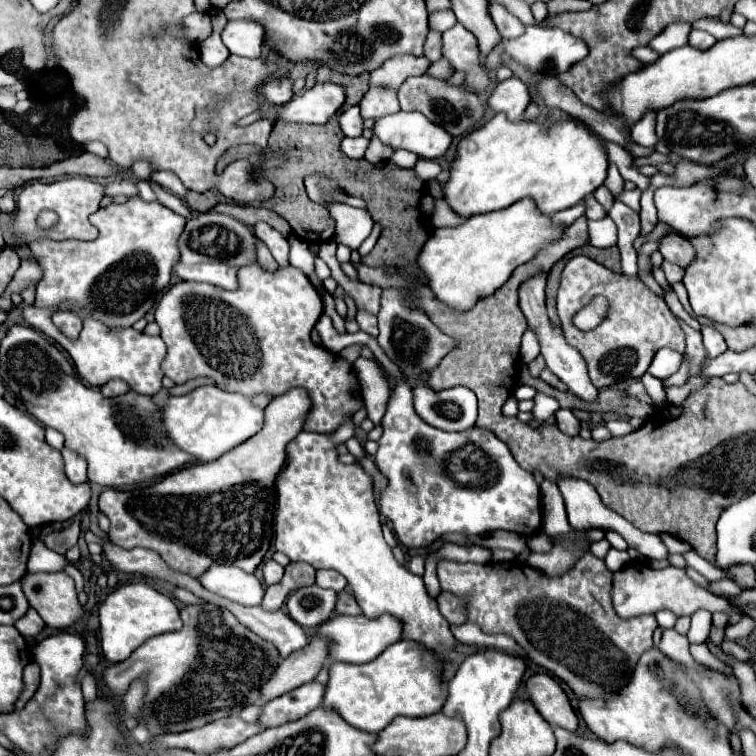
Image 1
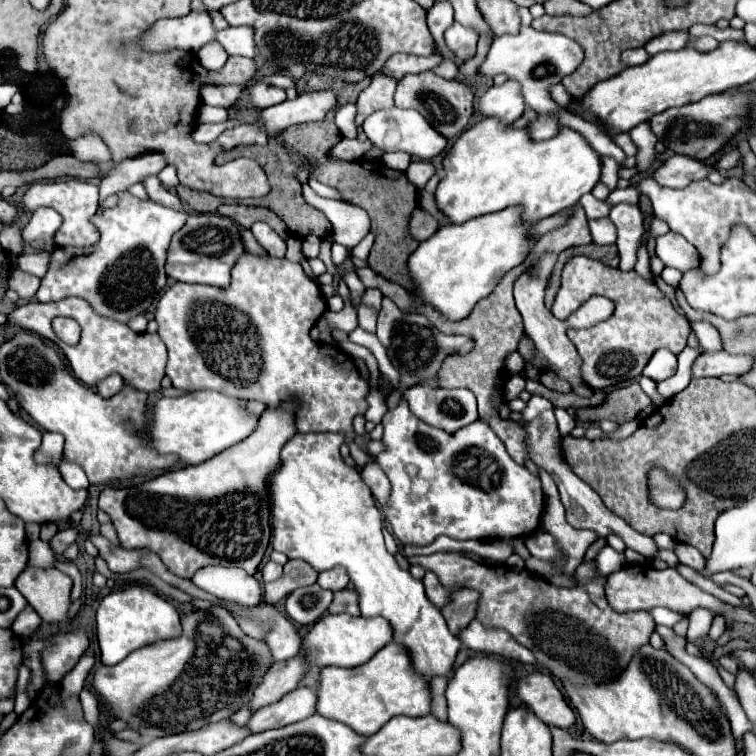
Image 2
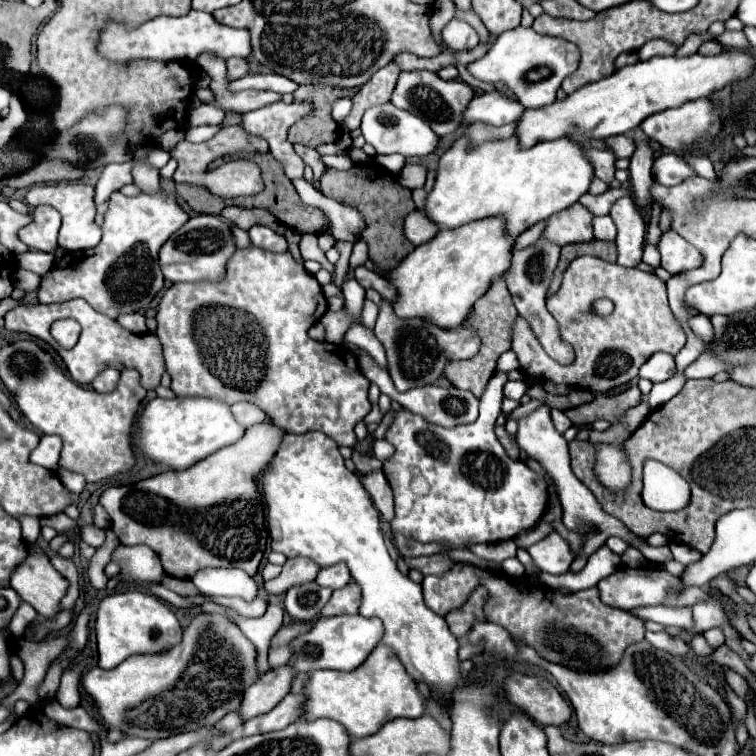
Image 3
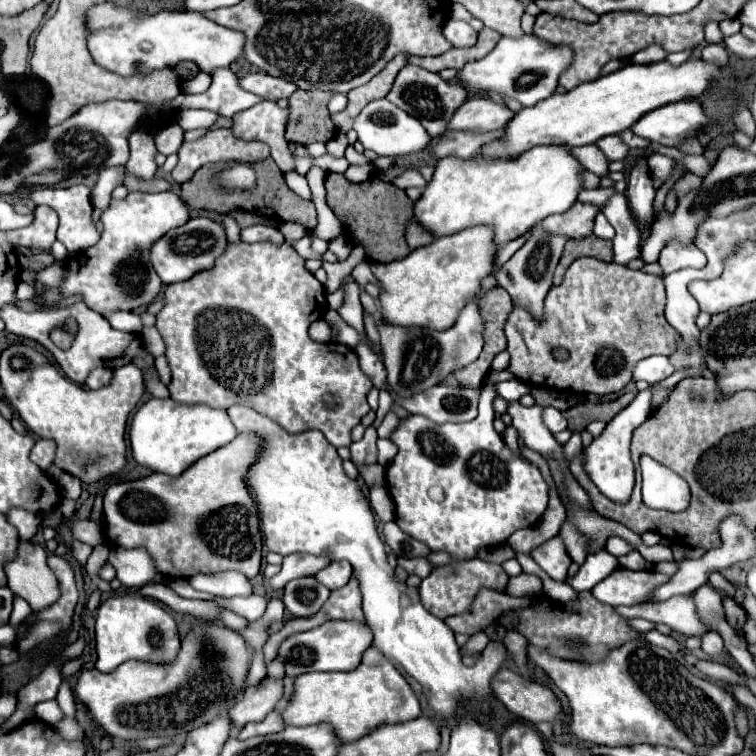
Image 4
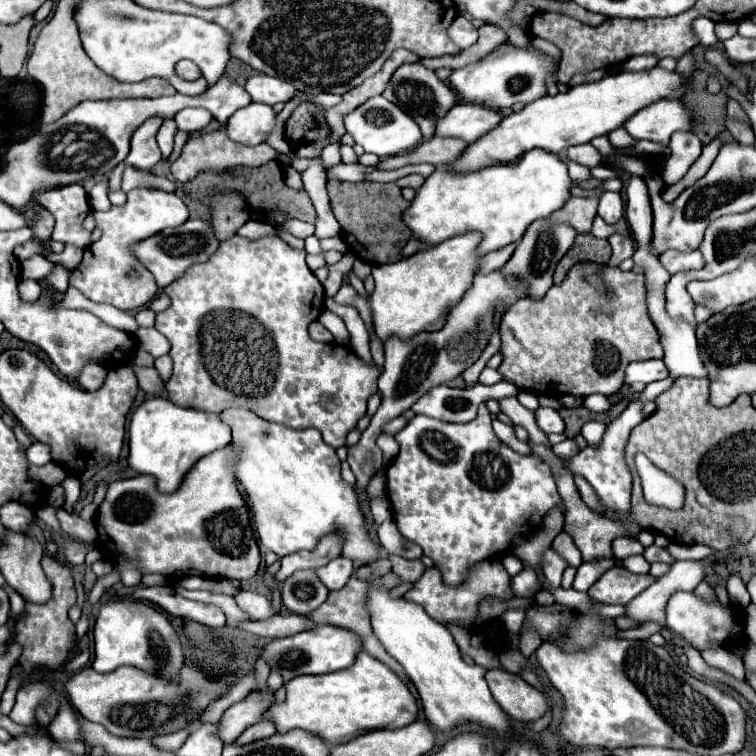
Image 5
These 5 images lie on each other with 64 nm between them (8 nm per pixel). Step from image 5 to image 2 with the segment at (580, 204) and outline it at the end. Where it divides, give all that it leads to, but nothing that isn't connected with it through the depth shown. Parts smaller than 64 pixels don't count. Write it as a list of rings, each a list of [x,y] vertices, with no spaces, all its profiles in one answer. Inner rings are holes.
[[[576,208],[574,214],[568,218],[568,222],[562,228],[544,234],[538,240],[538,244],[532,250],[532,258],[536,260],[538,256],[542,256],[546,252],[560,254],[566,248],[582,246],[582,244],[588,244],[588,242],[592,242],[590,230],[588,230],[588,218],[586,218],[586,214],[584,214],[582,208]]]

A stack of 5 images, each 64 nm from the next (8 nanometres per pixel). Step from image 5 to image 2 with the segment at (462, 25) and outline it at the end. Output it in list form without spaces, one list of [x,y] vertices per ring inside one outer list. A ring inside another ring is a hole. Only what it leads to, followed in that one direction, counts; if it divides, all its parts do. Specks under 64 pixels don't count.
[[[454,22],[454,24],[444,32],[444,40],[446,40],[448,50],[454,54],[454,58],[456,58],[458,62],[466,62],[466,60],[474,58],[478,34],[476,34],[472,28],[466,28],[466,26]]]

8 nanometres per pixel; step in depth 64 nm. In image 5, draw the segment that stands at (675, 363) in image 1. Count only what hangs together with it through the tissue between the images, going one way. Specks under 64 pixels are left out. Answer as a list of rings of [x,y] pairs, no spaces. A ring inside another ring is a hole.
[[[642,360],[642,362],[632,362],[626,368],[626,384],[634,384],[634,382],[656,382],[668,376],[668,368],[662,360]]]

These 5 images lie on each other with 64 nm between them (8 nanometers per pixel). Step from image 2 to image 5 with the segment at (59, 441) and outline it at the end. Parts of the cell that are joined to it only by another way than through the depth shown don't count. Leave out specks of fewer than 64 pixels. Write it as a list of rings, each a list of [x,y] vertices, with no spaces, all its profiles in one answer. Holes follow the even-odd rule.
[[[34,442],[34,444],[28,448],[26,456],[28,456],[28,462],[34,464],[34,466],[44,466],[44,464],[48,464],[48,462],[52,460],[52,456],[50,456],[50,446],[48,446],[48,444],[42,444],[42,442]]]

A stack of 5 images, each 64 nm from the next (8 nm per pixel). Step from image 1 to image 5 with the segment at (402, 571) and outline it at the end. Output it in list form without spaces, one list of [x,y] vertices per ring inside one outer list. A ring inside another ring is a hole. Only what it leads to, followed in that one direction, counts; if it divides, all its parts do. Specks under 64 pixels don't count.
[[[244,408],[222,412],[222,420],[232,428],[232,444],[236,446],[234,472],[248,498],[252,528],[266,550],[282,558],[298,550],[314,550],[324,536],[340,534],[344,538],[344,558],[364,566],[378,560],[378,544],[368,532],[356,490],[342,480],[336,450],[324,444],[316,428],[288,430]],[[370,586],[366,606],[374,636],[382,642],[384,650],[404,666],[406,674],[418,688],[426,720],[436,730],[446,732],[462,726],[464,722],[476,722],[496,730],[500,736],[510,736],[512,728],[508,718],[492,698],[484,678],[488,668],[478,664],[468,666],[462,660],[462,654],[446,624],[432,620],[424,608],[420,608],[420,604],[404,600],[402,596],[394,598],[390,596],[390,590],[380,586]]]

